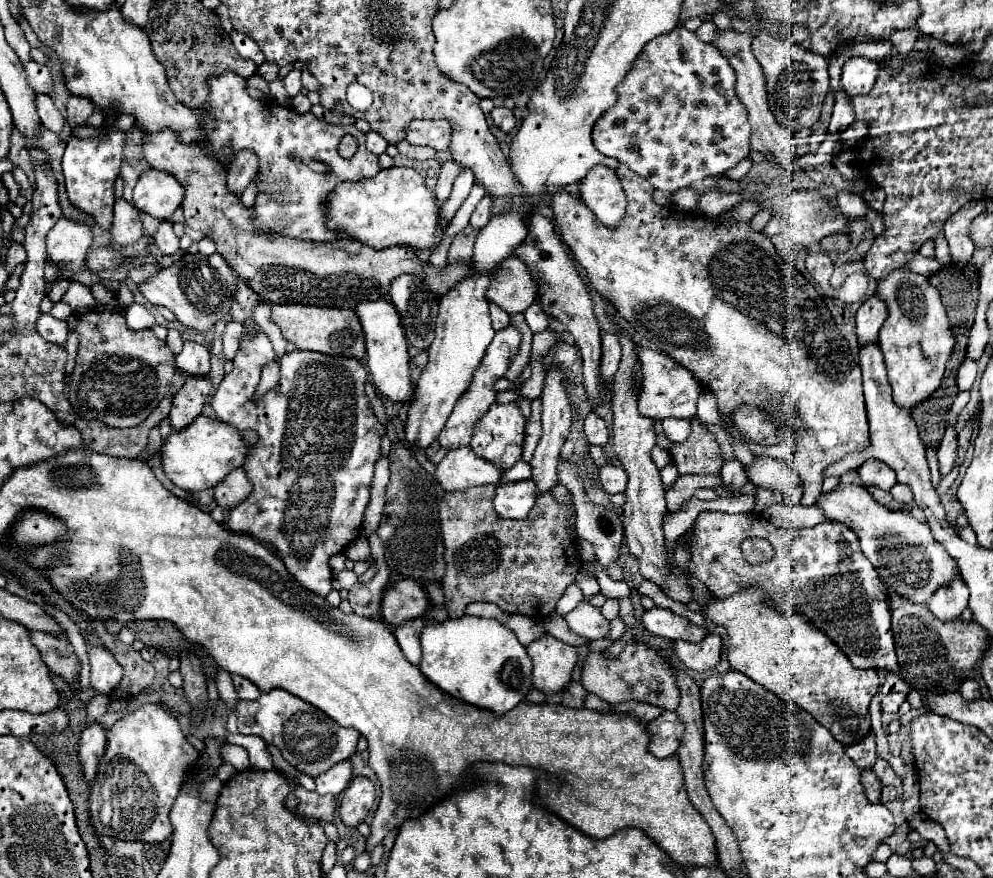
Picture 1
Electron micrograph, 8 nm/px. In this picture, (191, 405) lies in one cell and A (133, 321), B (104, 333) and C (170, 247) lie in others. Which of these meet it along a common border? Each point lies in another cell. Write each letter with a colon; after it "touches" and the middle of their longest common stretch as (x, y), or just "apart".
A: apart
B: touches (180, 387)
C: apart

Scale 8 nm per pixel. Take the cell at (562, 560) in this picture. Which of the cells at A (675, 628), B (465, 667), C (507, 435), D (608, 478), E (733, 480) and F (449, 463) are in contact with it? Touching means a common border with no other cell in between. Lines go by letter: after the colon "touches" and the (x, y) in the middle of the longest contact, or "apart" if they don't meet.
A: apart
B: touches (456, 618)
C: apart
D: apart
E: apart
F: touches (471, 486)

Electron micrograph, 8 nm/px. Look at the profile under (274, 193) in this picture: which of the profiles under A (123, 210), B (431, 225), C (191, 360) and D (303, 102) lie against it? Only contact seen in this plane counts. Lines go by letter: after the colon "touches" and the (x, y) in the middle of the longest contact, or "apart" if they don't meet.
A: apart
B: touches (334, 191)
C: apart
D: touches (297, 111)

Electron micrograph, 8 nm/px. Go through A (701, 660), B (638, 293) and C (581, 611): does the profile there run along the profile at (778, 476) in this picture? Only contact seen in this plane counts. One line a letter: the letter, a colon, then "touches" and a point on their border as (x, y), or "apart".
A: apart
B: touches (796, 470)
C: apart

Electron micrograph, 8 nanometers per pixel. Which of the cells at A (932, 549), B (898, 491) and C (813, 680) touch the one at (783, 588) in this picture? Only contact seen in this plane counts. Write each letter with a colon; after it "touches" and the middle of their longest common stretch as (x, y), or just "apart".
A: touches (860, 548)
B: apart
C: touches (804, 618)

